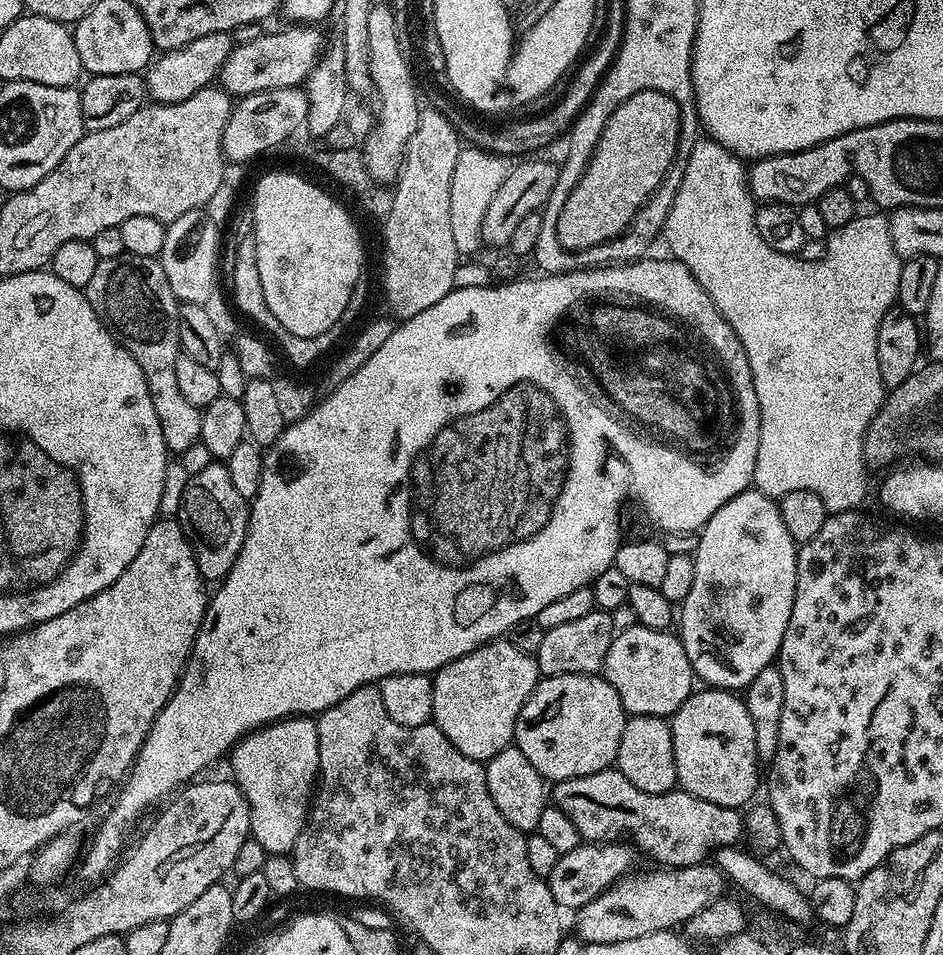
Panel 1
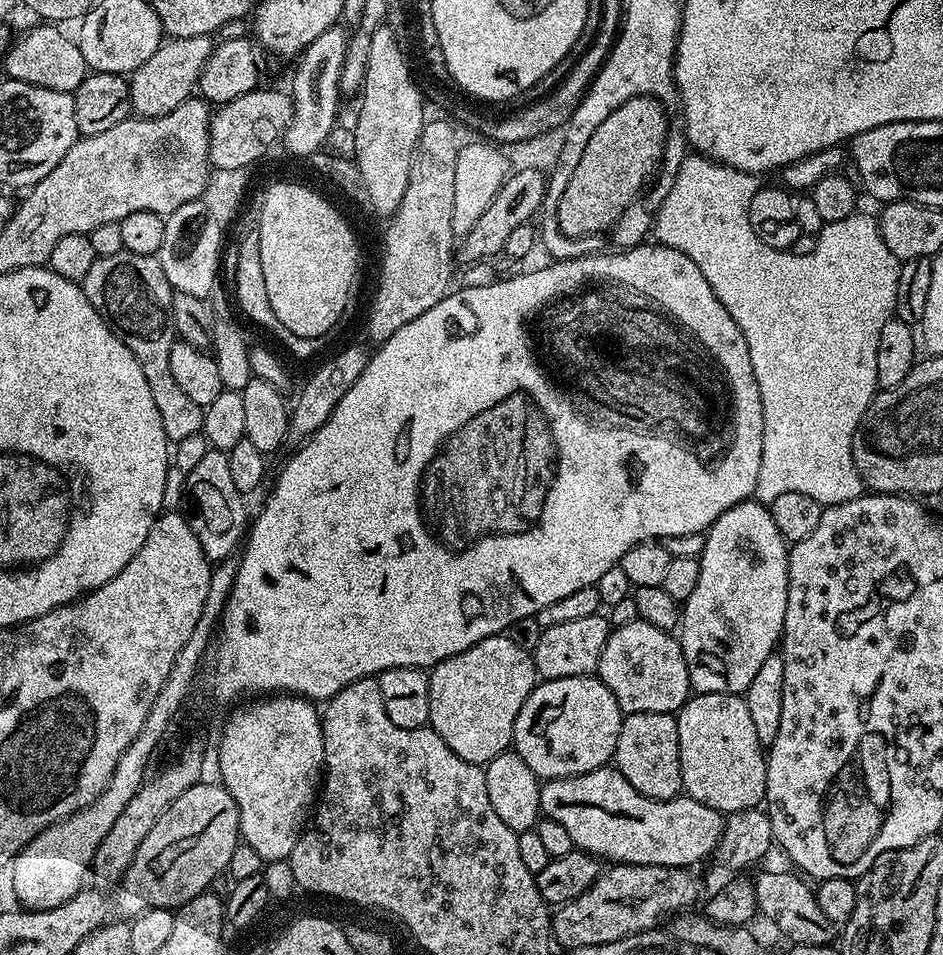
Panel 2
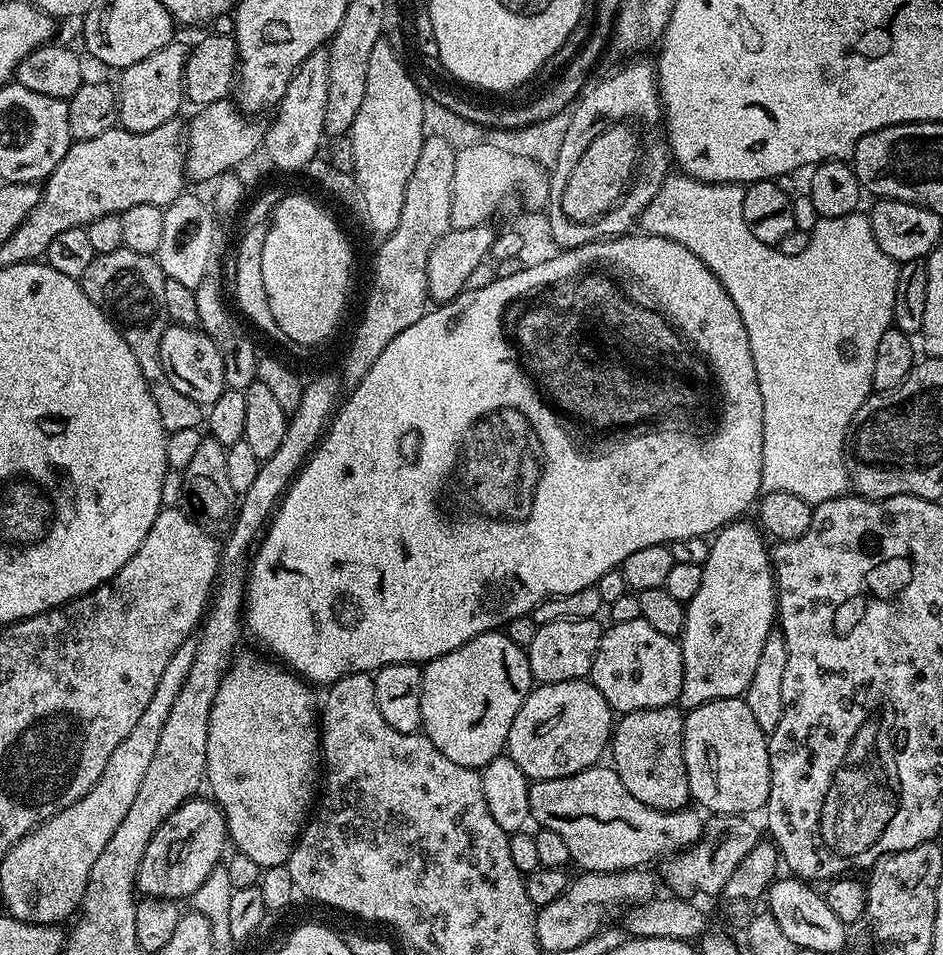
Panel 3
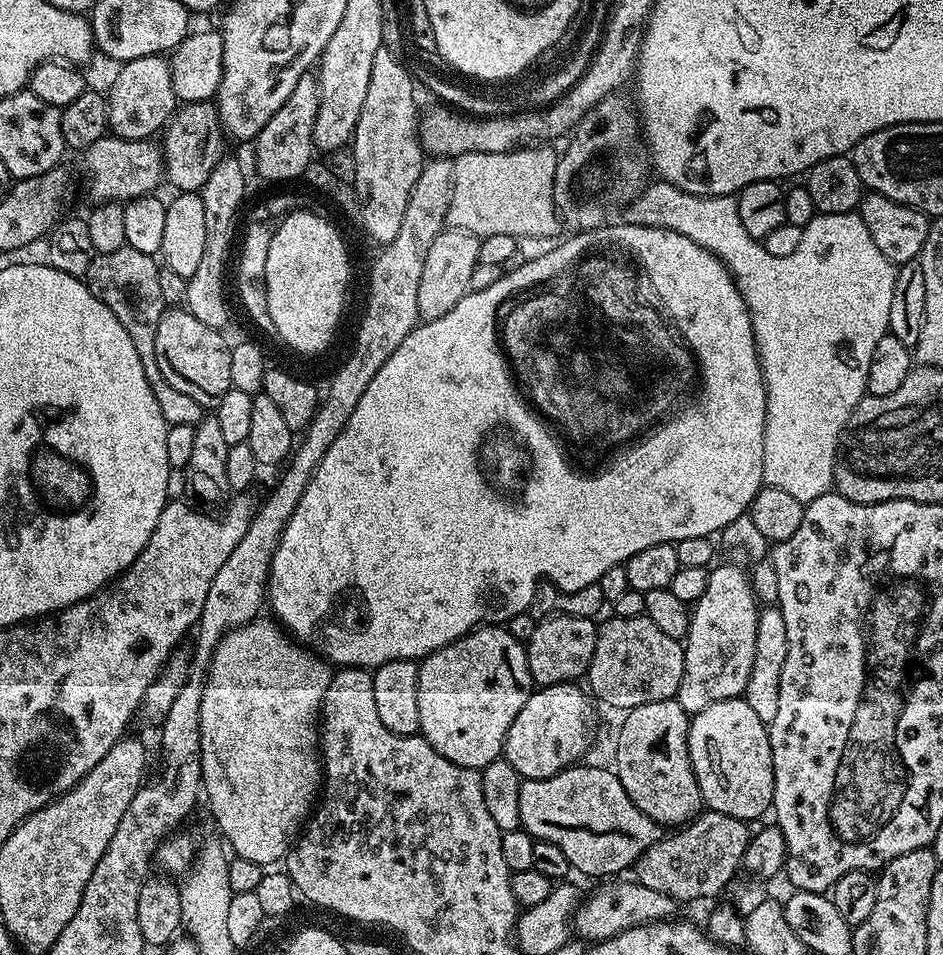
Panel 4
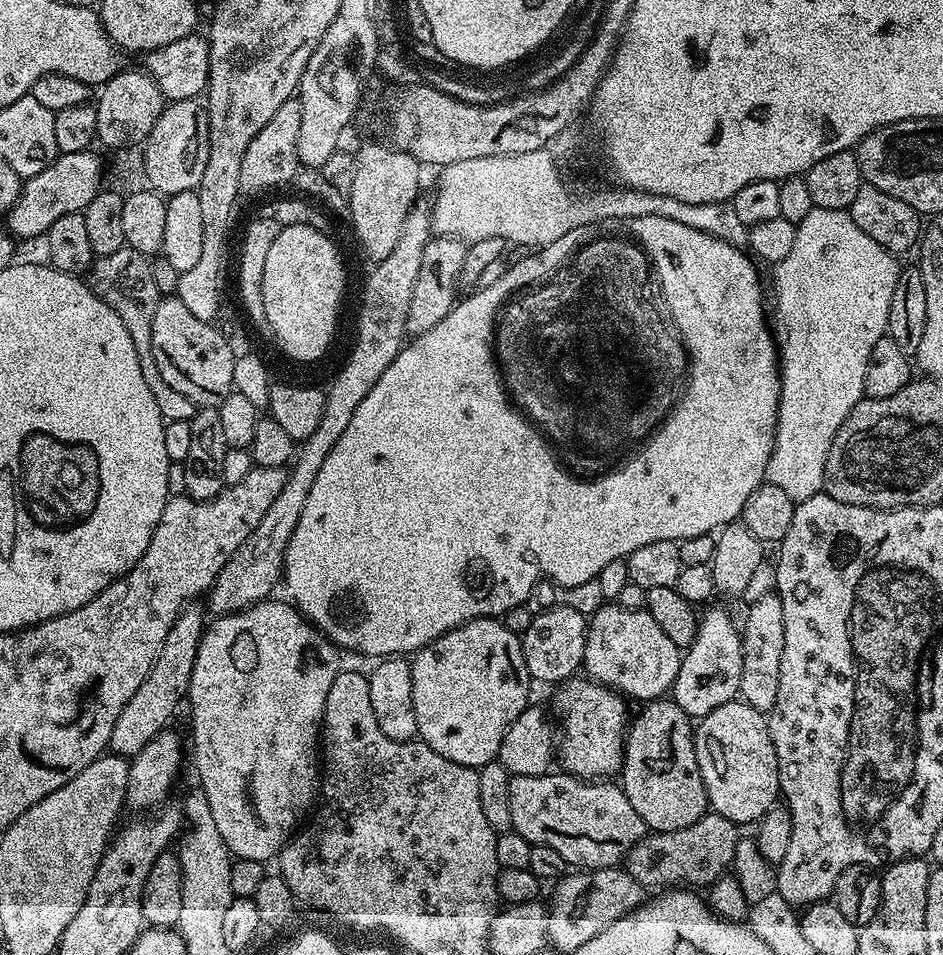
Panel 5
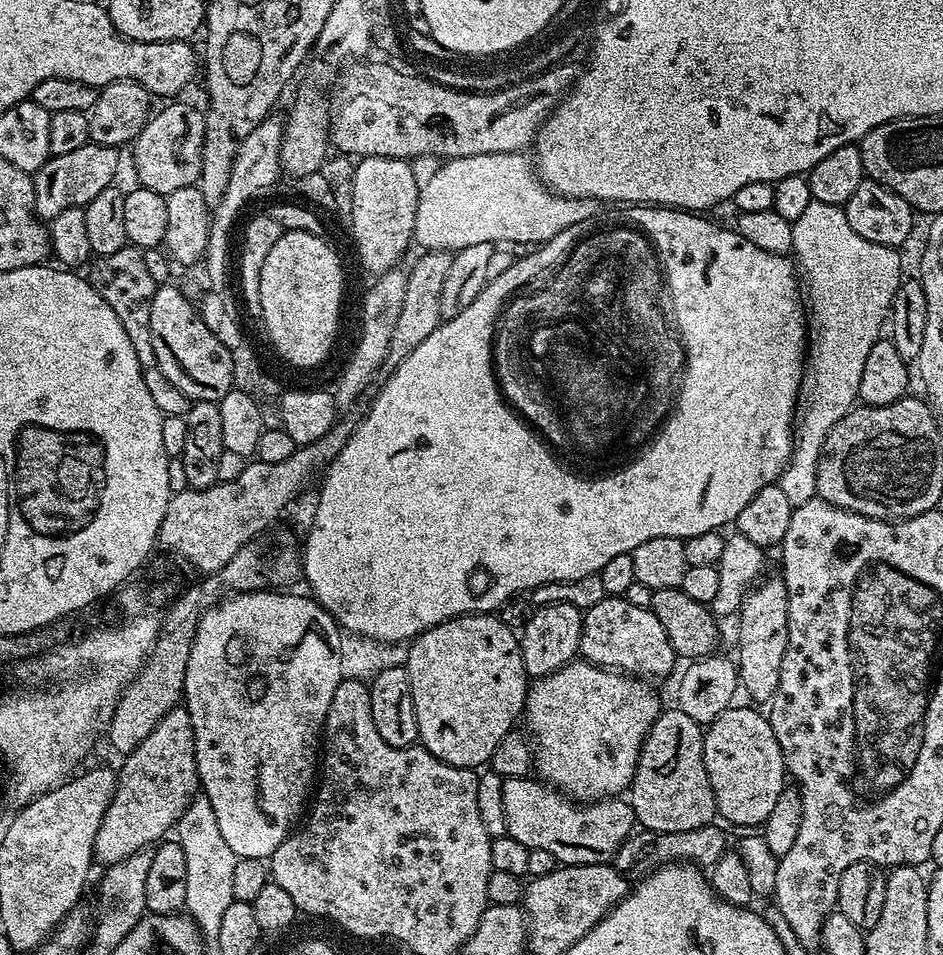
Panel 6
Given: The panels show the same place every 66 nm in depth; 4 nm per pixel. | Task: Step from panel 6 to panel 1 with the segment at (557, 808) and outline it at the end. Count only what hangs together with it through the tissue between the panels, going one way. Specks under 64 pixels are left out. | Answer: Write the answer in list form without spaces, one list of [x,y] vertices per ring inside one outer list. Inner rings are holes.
[[[615,767],[598,774],[586,774],[551,785],[550,800],[578,826],[578,834],[588,842],[627,842],[653,856],[657,865],[685,868],[705,863],[718,848],[735,845],[745,835],[744,821],[735,808],[706,802],[683,790],[646,794],[638,790]]]

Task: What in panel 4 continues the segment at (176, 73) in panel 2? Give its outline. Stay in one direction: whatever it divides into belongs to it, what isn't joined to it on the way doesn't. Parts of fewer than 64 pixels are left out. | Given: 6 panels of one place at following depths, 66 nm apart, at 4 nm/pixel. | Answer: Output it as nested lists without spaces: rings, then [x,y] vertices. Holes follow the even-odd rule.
[[[163,55],[134,58],[119,65],[120,73],[106,91],[108,132],[123,140],[155,137],[172,119],[178,108],[168,60]]]

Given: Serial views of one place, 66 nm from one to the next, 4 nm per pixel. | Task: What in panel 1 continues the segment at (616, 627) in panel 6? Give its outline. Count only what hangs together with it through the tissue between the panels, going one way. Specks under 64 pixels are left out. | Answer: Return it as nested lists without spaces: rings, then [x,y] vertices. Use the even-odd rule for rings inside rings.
[[[638,623],[613,636],[610,650],[606,650],[602,675],[605,680],[610,682],[610,686],[614,686],[624,711],[629,717],[671,717],[672,713],[678,710],[678,706],[682,706],[682,702],[686,702],[686,698],[694,691],[690,658],[686,658],[684,643],[680,640],[679,635],[673,634],[671,631],[650,630]]]

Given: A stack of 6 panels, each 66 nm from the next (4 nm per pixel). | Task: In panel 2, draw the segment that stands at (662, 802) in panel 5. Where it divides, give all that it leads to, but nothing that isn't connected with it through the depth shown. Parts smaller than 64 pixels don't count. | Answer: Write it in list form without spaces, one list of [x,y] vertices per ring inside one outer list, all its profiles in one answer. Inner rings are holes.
[[[671,712],[662,714],[627,713],[618,734],[618,746],[614,757],[614,767],[624,775],[626,782],[655,800],[673,800],[684,792],[680,747],[678,746],[678,726]]]

